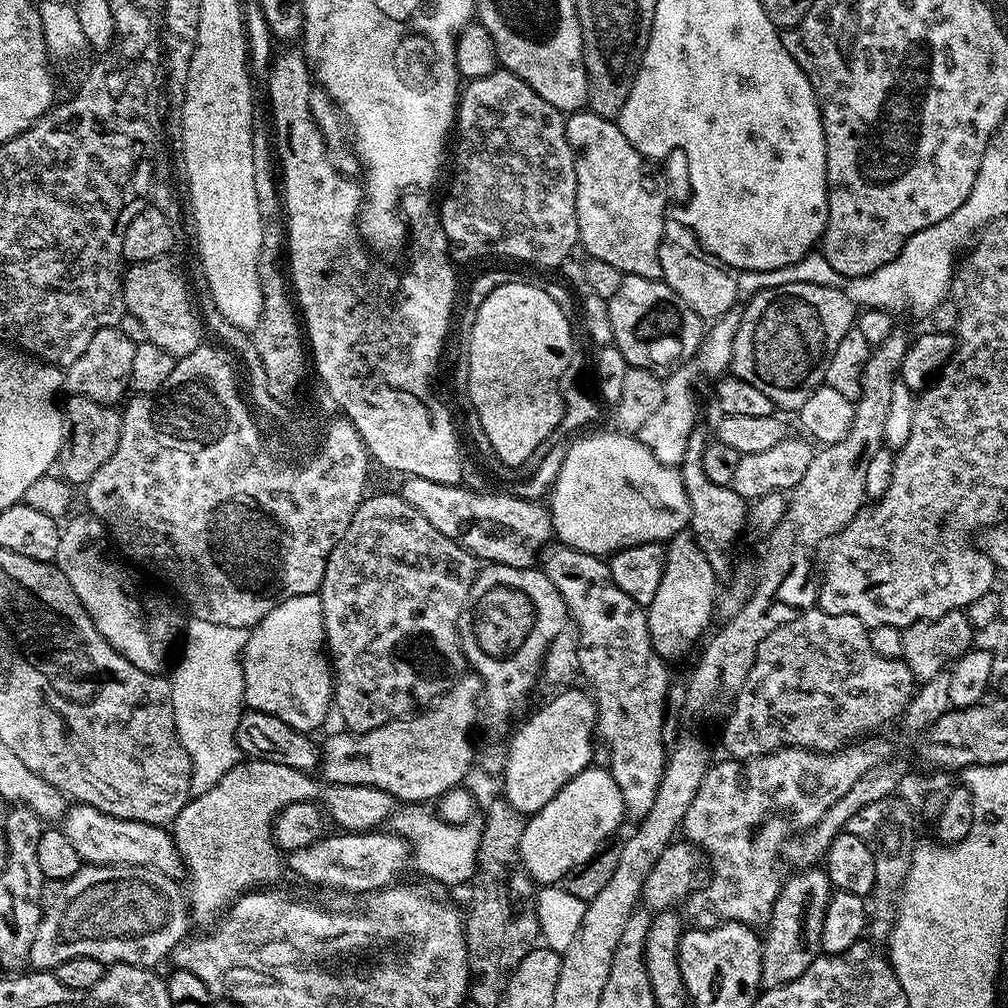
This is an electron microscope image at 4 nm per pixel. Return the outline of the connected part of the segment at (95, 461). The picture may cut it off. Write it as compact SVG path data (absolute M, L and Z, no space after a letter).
M69 395L67 399L68 401L63 401L62 404L64 433L60 443L58 472L68 484L84 486L90 478L94 478L94 474L98 474L101 466L106 466L110 454L118 450L118 438L122 434L122 416L113 405L99 404L85 396Z

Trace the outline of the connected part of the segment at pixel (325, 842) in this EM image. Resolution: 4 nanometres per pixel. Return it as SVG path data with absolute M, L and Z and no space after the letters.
M341 831L338 834L340 836L325 834L310 846L302 846L302 850L287 853L287 871L289 868L298 879L305 880L308 884L317 884L320 888L337 888L340 892L365 892L365 894L381 891L387 886L395 885L399 881L396 879L403 874L404 867L409 867L410 850L407 841L400 836L388 832L378 833L380 832Z

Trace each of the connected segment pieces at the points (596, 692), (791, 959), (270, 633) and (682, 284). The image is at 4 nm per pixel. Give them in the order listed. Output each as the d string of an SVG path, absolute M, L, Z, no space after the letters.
M556 546L556 549L545 558L542 563L542 570L550 578L550 582L554 582L554 586L558 590L558 594L564 599L564 606L568 610L571 623L576 625L578 634L580 635L580 649L578 650L578 662L580 663L579 675L584 676L587 691L590 693L592 703L596 705L596 722L594 725L595 731L604 739L604 744L608 747L608 761L606 767L612 774L612 778L622 796L625 813L629 817L633 816L636 822L641 821L647 815L650 808L654 805L655 794L658 792L660 779L664 772L664 763L666 757L666 745L664 746L664 699L668 696L668 672L665 661L657 656L652 644L648 638L648 614L647 611L639 604L634 602L628 594L622 594L618 590L618 586L614 582L614 578L610 574L607 563L601 557L592 555L591 552L579 552L577 548L567 546Z
M820 866L794 875L783 883L777 894L766 925L768 933L762 936L760 988L764 990L794 982L794 978L801 976L820 952L820 919L824 916L828 897L834 891L832 883Z
M319 595L282 601L251 629L242 657L244 704L274 715L287 726L312 734L334 704L334 673L326 655L324 619Z
M667 219L664 223L663 240L658 256L661 262L661 274L664 283L682 298L705 322L713 322L720 316L731 313L738 304L736 294L736 276L727 267L715 260L697 238L679 219Z

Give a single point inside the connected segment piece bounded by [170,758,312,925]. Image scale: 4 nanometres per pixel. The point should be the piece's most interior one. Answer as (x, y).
(223, 835)

